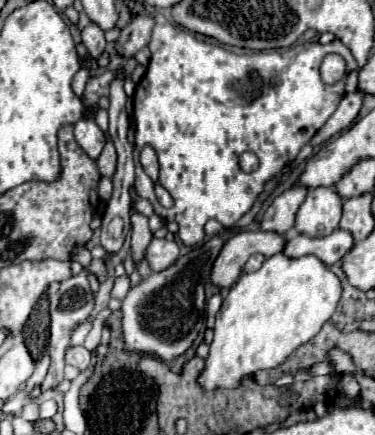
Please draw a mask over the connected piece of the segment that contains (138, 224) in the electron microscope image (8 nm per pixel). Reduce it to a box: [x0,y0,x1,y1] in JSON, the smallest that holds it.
[132,214,152,260]

